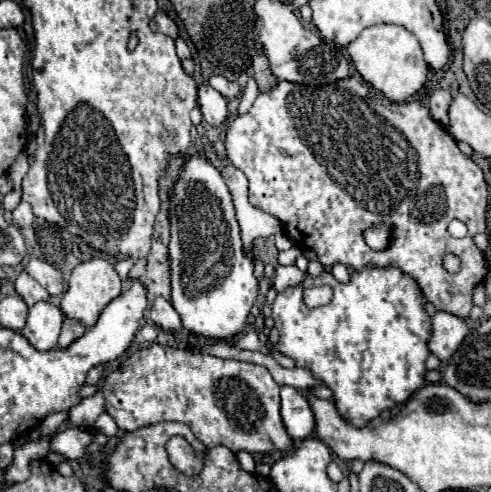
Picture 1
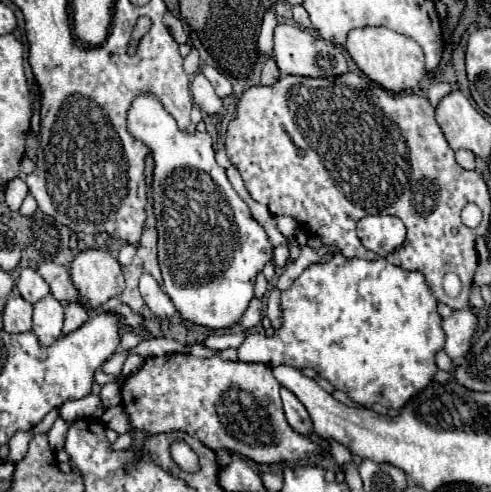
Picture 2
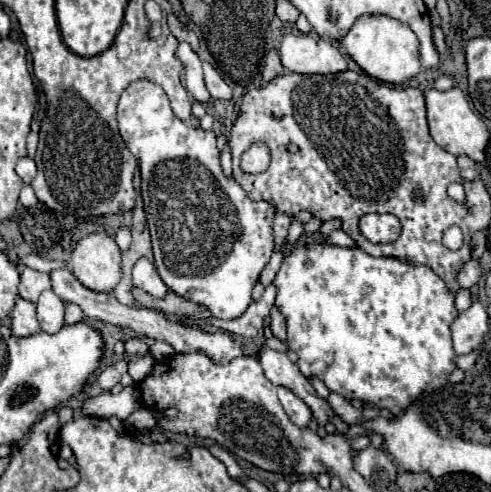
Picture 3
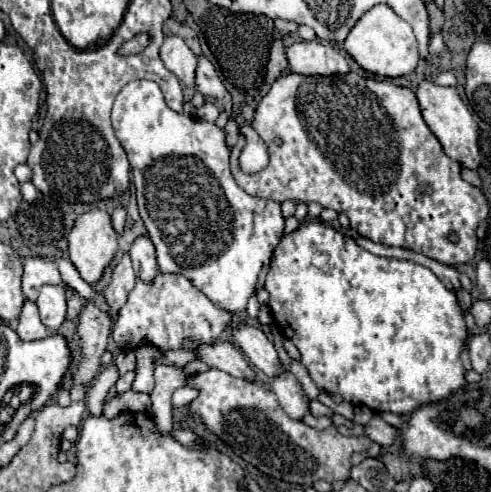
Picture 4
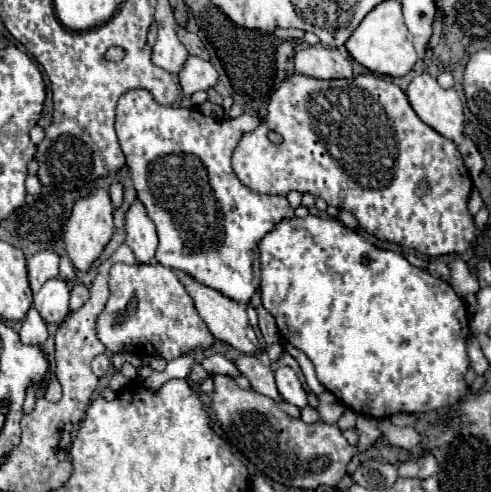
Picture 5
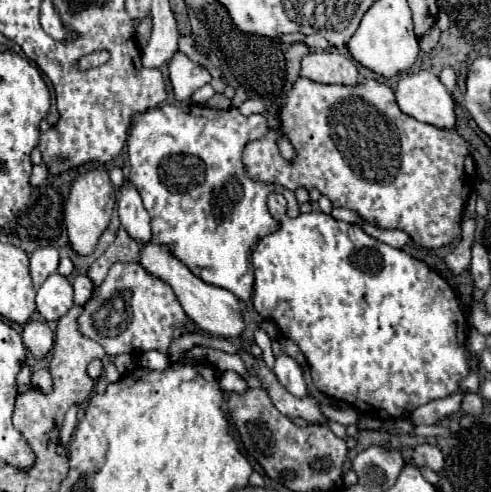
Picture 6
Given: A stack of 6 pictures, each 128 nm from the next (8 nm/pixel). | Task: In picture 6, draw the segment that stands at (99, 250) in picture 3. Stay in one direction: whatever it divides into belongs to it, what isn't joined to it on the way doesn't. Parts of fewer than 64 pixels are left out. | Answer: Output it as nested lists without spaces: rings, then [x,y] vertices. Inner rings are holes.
[[[94,170],[84,176],[80,176],[72,188],[70,196],[64,208],[66,214],[66,230],[68,230],[68,240],[72,250],[78,256],[88,256],[96,250],[100,234],[108,228],[110,218],[112,218],[112,208],[114,208],[114,188],[110,186],[110,180],[104,170]]]

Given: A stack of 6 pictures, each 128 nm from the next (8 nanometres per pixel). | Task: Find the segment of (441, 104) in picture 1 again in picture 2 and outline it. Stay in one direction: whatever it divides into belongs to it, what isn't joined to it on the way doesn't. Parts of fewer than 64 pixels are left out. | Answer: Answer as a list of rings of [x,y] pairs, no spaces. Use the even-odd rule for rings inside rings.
[[[438,82],[438,84],[432,84],[430,86],[430,90],[428,90],[428,100],[430,100],[430,104],[436,108],[438,106],[438,102],[446,96],[446,94],[450,94],[450,84],[444,84],[444,82]]]

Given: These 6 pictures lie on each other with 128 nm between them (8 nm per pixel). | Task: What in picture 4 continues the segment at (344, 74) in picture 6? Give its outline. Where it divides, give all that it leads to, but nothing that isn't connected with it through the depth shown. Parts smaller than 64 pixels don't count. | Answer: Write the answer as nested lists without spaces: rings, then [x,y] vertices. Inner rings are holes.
[[[318,40],[312,42],[294,42],[286,48],[286,58],[290,70],[306,76],[332,76],[332,74],[348,74],[348,62],[332,44],[322,44]]]

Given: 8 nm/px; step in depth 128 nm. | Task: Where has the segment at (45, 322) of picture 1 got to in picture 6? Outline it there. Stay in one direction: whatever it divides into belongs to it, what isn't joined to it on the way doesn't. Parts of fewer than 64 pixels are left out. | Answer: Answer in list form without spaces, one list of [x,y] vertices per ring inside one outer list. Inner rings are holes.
[[[56,272],[38,288],[36,310],[44,320],[60,320],[68,308],[72,308],[72,284]]]

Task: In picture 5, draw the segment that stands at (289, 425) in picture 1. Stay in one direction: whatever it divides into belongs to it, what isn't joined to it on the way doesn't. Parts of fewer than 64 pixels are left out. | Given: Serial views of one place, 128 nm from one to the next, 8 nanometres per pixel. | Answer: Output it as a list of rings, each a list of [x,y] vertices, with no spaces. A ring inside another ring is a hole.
[[[282,366],[274,372],[274,378],[276,378],[276,388],[280,392],[280,396],[288,402],[288,404],[294,404],[296,408],[304,408],[308,402],[306,402],[306,392],[302,388],[302,380],[300,376],[290,368],[290,366]]]

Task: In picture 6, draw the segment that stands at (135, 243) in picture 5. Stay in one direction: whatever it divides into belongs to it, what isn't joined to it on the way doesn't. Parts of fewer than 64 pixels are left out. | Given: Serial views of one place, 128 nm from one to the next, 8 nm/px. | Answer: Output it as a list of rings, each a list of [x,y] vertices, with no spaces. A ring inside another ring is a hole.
[[[124,182],[124,186],[118,192],[118,214],[122,228],[134,238],[140,246],[148,244],[152,240],[150,232],[150,214],[146,212],[140,194],[130,182]]]

